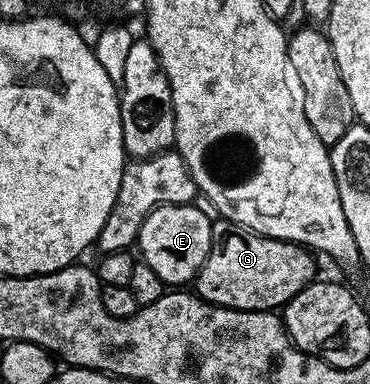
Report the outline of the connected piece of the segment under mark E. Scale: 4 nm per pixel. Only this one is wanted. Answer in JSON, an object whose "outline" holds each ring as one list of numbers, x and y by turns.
{"outline":[[196,204,187,206,159,206,146,220,140,229,138,239,139,257,162,280,172,288,180,288,183,282,191,283,199,274,202,264,212,247,213,219,207,218]]}

